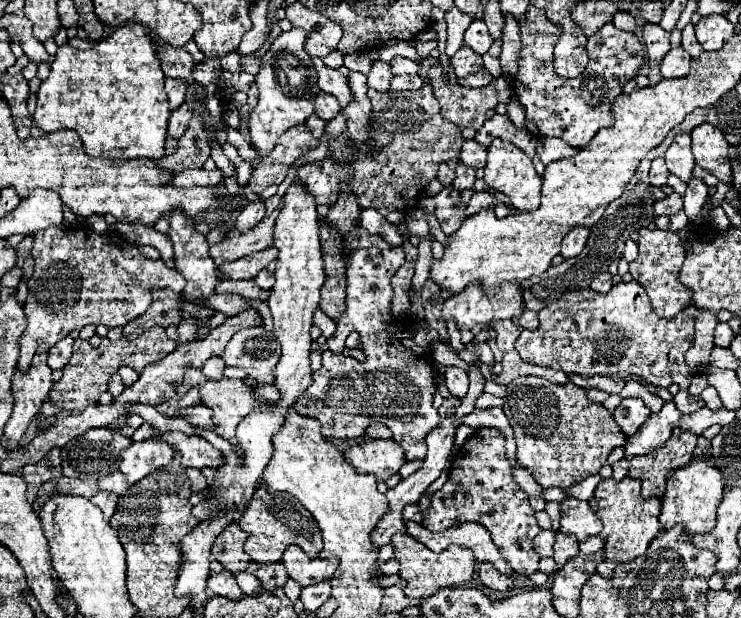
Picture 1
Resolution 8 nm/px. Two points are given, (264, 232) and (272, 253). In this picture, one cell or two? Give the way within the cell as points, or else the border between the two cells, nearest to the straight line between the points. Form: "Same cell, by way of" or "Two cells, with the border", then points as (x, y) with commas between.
Two cells, with the border (219, 268), (223, 263), (233, 262), (234, 260), (244, 258), (244, 256), (267, 250), (273, 245)

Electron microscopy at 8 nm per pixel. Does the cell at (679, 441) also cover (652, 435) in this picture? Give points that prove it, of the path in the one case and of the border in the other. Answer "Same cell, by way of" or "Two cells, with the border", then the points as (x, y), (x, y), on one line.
Two cells, with the border (629, 461), (636, 456), (649, 454), (652, 450), (663, 446), (670, 439), (672, 430), (679, 427)

